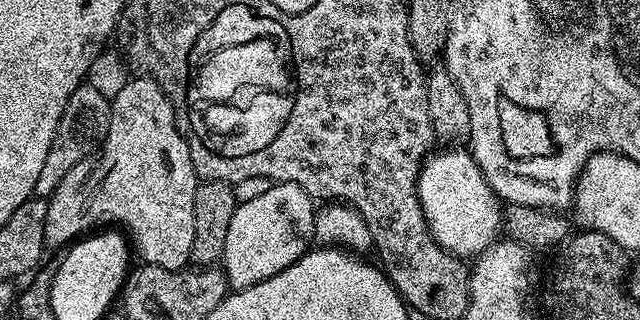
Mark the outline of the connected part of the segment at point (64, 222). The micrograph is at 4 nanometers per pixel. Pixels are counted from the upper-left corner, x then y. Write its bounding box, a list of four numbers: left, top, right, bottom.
[44,76,198,270]

